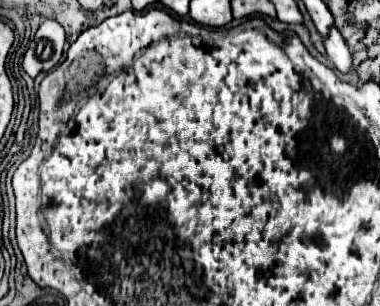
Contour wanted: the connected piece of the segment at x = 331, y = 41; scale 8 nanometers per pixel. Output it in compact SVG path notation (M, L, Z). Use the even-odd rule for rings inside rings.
M335 26L329 28L329 34L323 36L323 46L327 52L327 58L333 62L333 66L339 72L347 72L353 64L351 64L351 54L343 42L343 36L339 34L339 30Z

